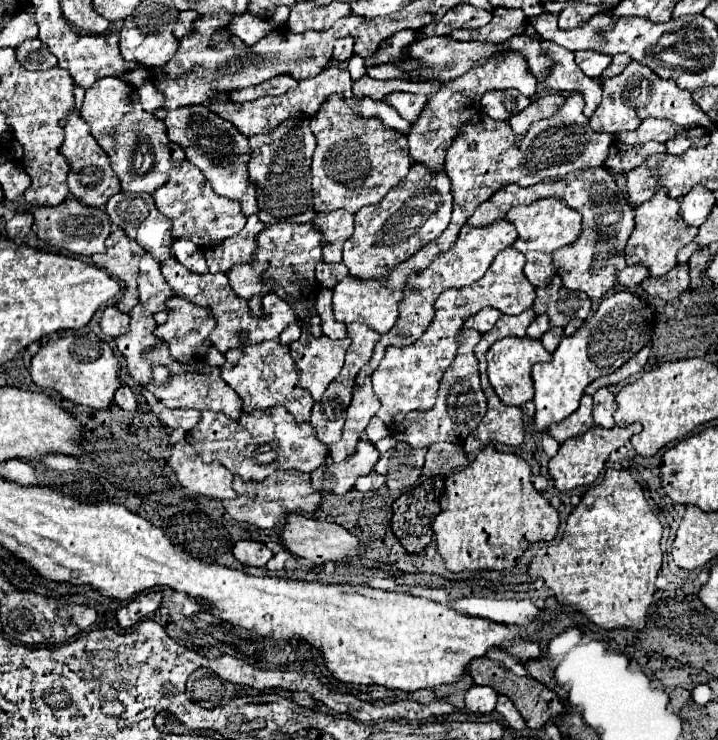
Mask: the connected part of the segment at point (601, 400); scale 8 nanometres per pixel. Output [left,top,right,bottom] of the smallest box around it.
[593,388,617,428]

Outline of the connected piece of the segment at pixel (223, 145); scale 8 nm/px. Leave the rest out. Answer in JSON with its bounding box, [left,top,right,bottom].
[163,104,259,216]

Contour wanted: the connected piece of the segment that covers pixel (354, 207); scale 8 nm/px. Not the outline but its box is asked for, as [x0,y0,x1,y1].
[309,96,411,214]

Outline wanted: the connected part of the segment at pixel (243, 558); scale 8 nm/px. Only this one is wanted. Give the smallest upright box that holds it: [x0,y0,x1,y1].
[233,540,273,568]

